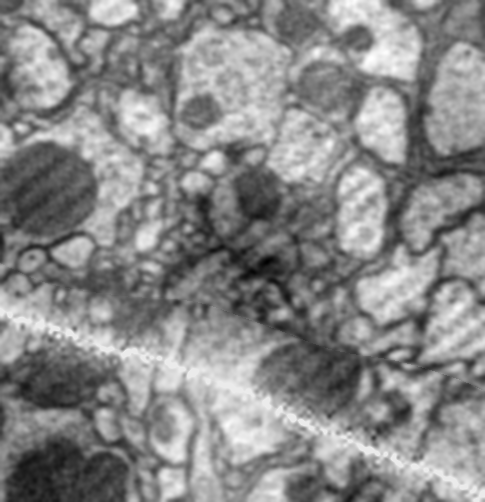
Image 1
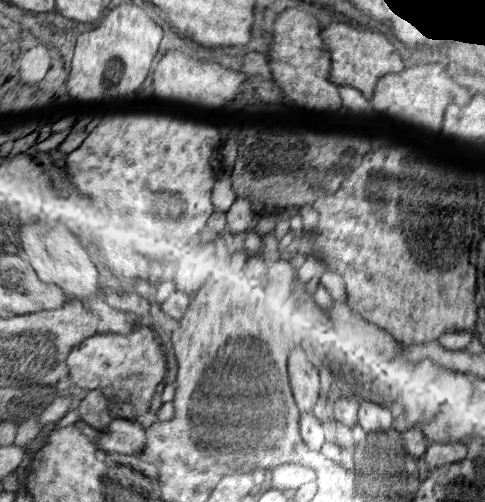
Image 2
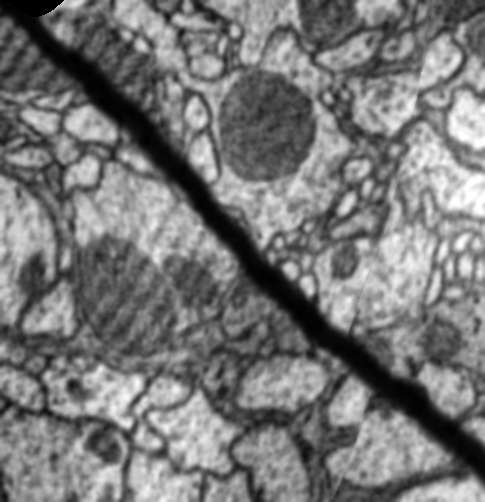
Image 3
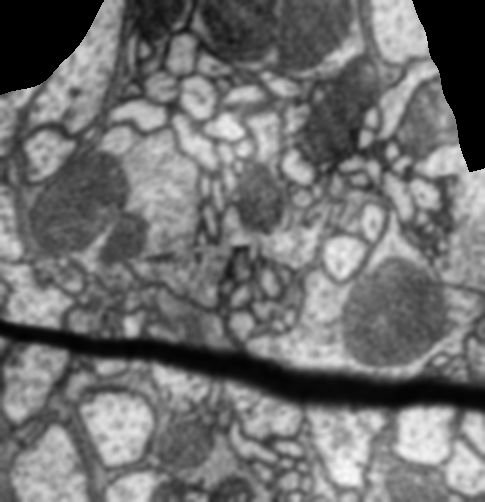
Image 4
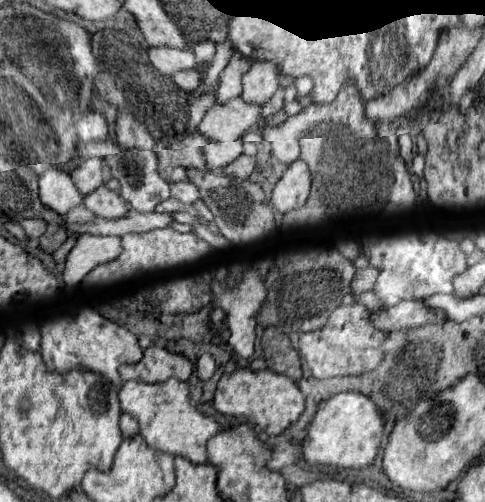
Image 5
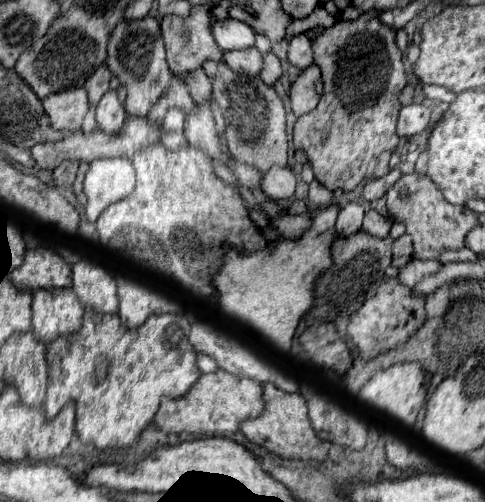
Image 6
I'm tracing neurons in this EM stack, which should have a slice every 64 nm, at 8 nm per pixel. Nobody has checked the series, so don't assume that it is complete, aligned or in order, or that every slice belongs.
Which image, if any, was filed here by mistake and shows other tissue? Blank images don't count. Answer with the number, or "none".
none

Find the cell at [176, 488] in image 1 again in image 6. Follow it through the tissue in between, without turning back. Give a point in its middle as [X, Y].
[68, 110]

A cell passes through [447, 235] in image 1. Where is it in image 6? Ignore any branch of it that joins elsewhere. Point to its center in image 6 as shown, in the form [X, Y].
[288, 434]

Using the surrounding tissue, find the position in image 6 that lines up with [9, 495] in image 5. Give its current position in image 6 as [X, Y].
[83, 473]

